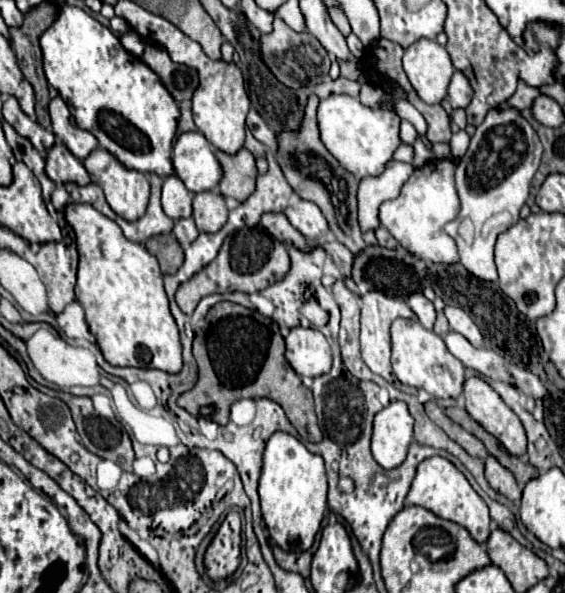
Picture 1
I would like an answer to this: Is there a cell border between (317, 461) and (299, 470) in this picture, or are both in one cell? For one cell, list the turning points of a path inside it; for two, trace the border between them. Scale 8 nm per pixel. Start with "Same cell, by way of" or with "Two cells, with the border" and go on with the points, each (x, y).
Same cell, by way of (312, 475)

